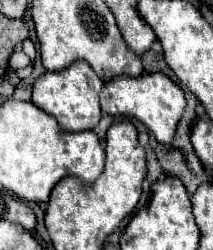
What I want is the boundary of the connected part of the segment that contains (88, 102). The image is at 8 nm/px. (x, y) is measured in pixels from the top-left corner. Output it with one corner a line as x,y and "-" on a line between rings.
75,61
67,69
51,73
45,71
33,85
33,103
53,115
59,125
67,131
87,131
93,129
101,119
101,107
99,107
99,93
101,93
103,81
95,75
91,65
87,61

